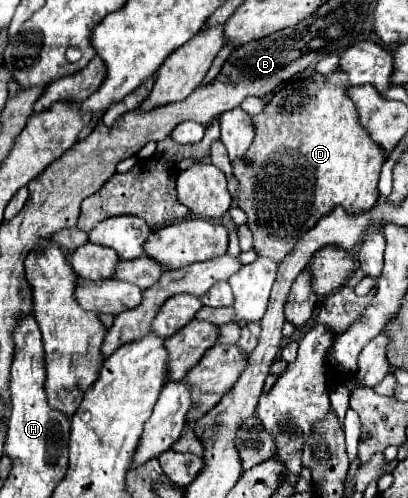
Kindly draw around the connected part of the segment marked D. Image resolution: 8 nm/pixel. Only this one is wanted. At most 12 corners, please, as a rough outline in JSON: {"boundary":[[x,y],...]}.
{"boundary":[[343,70],[279,86],[235,158],[253,248],[379,200]]}

